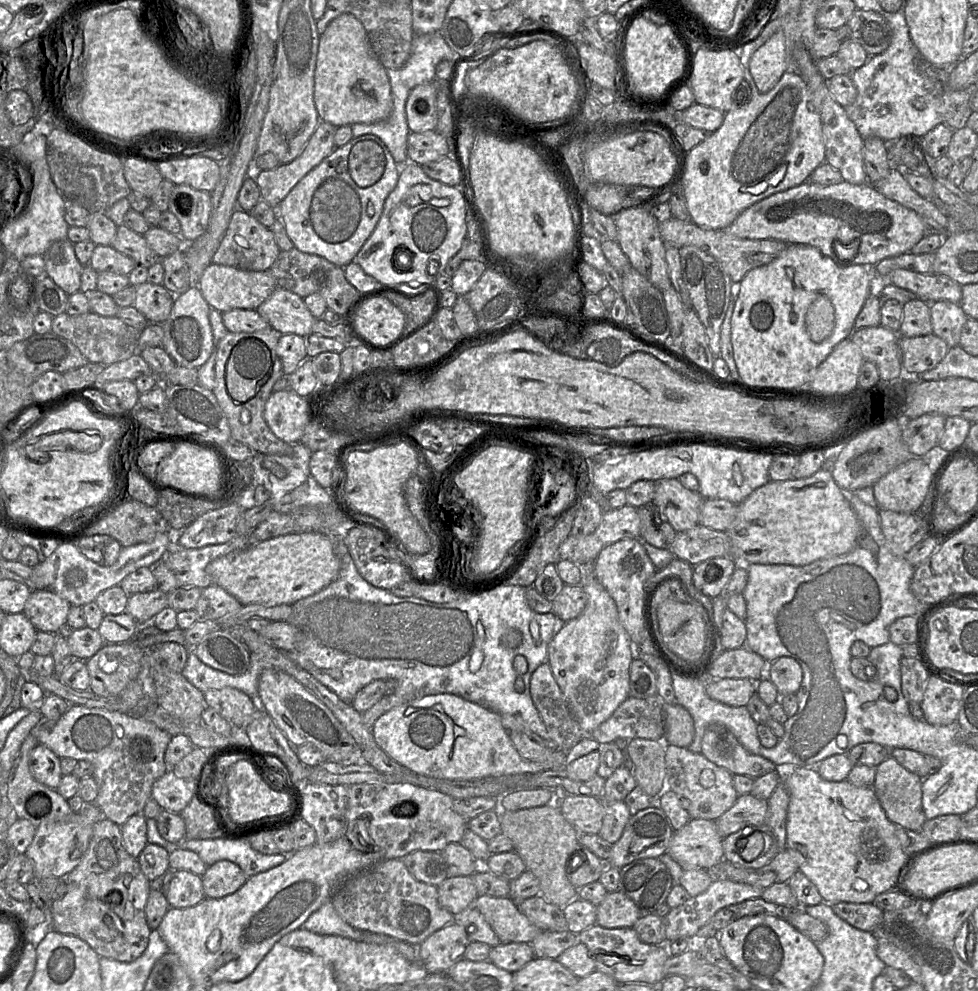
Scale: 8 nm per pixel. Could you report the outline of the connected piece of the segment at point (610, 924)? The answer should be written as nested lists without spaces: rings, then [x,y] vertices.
[[[620,891],[608,892],[597,905],[596,924],[604,928],[631,928],[643,916],[636,904]]]

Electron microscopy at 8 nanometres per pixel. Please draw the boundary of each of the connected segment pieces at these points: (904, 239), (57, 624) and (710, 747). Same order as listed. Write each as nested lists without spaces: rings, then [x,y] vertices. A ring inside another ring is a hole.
[[[844,180],[838,184],[833,184],[829,186],[820,186],[810,181],[806,181],[798,186],[789,188],[784,191],[777,192],[767,198],[764,198],[756,202],[755,204],[743,210],[731,225],[729,225],[725,229],[720,229],[720,230],[725,230],[726,233],[729,233],[738,238],[773,239],[773,240],[784,242],[786,244],[809,245],[809,246],[817,248],[823,255],[830,257],[833,260],[841,260],[848,264],[859,264],[859,265],[864,265],[864,264],[876,265],[879,261],[885,258],[898,256],[900,254],[910,252],[912,247],[915,244],[917,244],[926,234],[929,233],[928,226],[919,217],[919,215],[913,210],[908,209],[902,206],[901,204],[886,198],[884,195],[882,195],[879,191],[877,191],[876,188],[874,188],[869,183],[851,184]],[[849,243],[854,243],[857,245],[857,252],[855,253],[854,250],[852,249],[852,252],[849,252],[849,253],[845,252],[843,254],[842,246],[847,246]]]
[[[50,589],[32,590],[25,603],[24,615],[29,619],[37,631],[57,634],[58,629],[67,623],[67,616],[71,604]]]
[[[718,723],[705,730],[701,754],[733,775],[747,775],[753,779],[778,769],[770,760],[746,750],[732,732]]]

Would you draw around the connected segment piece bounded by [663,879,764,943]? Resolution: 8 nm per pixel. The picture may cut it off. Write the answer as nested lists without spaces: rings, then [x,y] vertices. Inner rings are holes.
[[[714,879],[706,891],[694,897],[690,896],[690,898],[680,906],[671,908],[670,912],[663,917],[666,943],[680,938],[687,938],[693,941],[693,943],[696,943],[695,937],[698,931],[705,926],[719,910],[745,900],[760,898],[763,890],[762,888],[744,883],[725,879]]]

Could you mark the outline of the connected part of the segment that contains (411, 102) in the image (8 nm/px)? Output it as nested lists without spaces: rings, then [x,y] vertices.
[[[427,83],[413,88],[407,98],[405,110],[410,132],[435,131],[437,108],[434,84]]]

